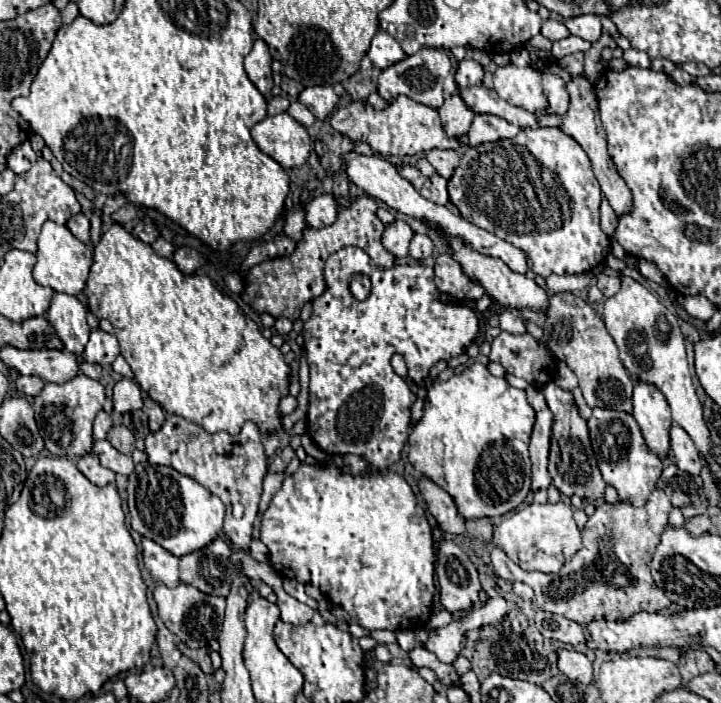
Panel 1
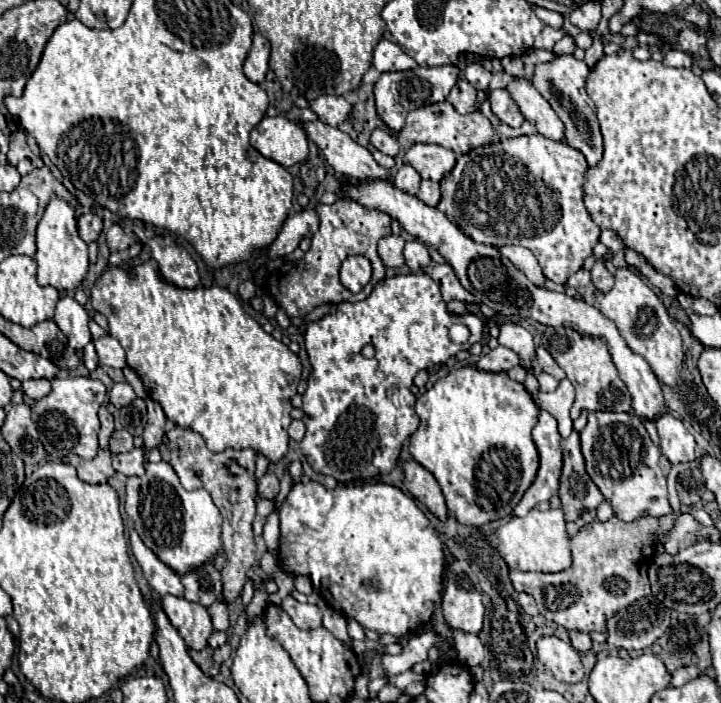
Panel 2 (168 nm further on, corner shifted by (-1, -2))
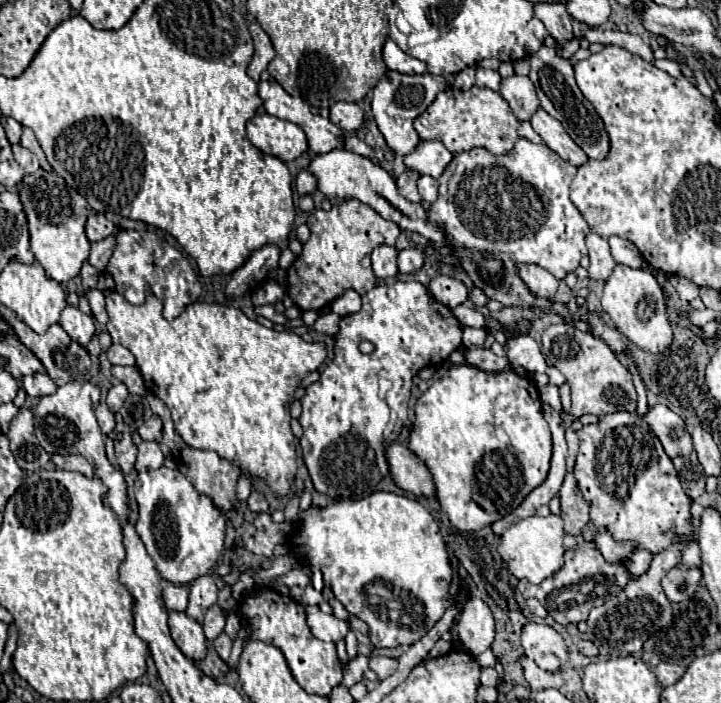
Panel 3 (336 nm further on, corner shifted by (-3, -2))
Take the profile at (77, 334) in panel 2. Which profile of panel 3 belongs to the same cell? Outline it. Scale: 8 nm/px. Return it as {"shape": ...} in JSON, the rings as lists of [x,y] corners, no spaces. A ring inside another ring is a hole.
{"shape":[[[68,305],[62,311],[60,325],[82,347],[86,347],[90,343],[90,339],[94,337],[94,319],[90,315],[86,315],[86,313],[82,313],[78,307]]]}

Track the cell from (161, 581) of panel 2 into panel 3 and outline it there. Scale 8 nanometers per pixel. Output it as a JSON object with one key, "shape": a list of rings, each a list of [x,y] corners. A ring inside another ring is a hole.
{"shape":[[[160,579],[162,585],[162,597],[168,609],[176,609],[176,611],[184,611],[188,605],[188,591],[184,585],[174,585],[166,579]]]}

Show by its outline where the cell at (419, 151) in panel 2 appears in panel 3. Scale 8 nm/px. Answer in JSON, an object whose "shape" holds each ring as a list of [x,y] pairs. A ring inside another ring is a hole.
{"shape":[[[420,141],[418,147],[404,157],[404,163],[408,169],[418,171],[420,175],[430,175],[438,179],[442,171],[452,161],[452,153],[438,141]]]}

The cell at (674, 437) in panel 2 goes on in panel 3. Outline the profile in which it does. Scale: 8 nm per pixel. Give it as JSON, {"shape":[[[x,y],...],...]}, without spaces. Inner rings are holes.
{"shape":[[[654,405],[644,421],[656,433],[670,459],[676,459],[678,455],[690,455],[690,451],[694,451],[692,437],[686,431],[684,419],[672,413],[666,405]]]}

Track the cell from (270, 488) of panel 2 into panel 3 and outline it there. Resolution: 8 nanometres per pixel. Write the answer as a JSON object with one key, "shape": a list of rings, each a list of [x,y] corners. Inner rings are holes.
{"shape":[[[254,491],[254,493],[248,497],[248,507],[250,507],[252,511],[256,511],[256,513],[260,513],[260,511],[268,511],[268,501],[266,501],[264,493]]]}

